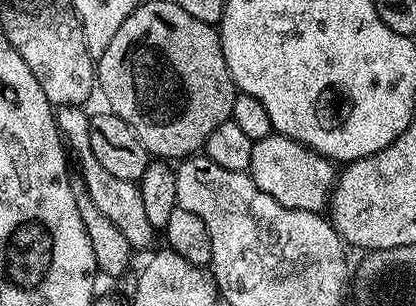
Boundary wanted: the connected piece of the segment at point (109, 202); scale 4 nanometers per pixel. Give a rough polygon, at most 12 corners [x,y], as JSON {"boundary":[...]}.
{"boundary":[[82,106],[56,114],[92,204],[135,251],[156,232],[135,183],[112,176],[92,153]]}

